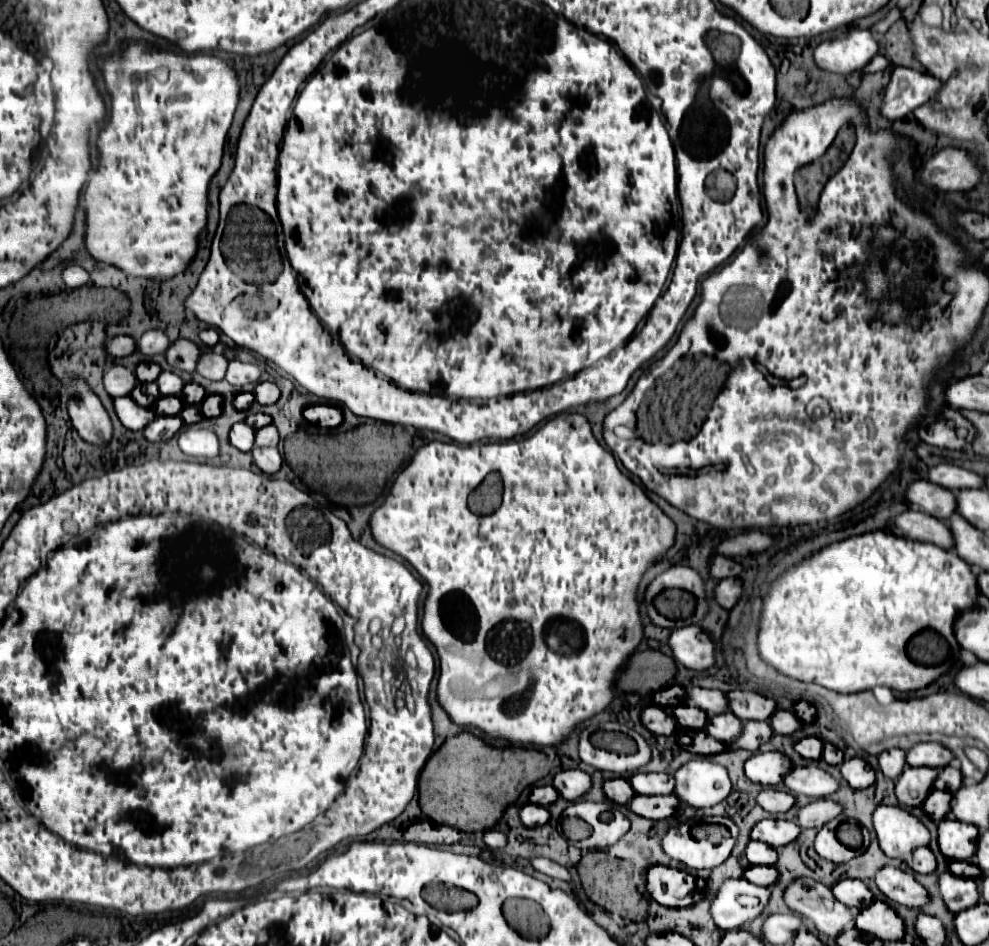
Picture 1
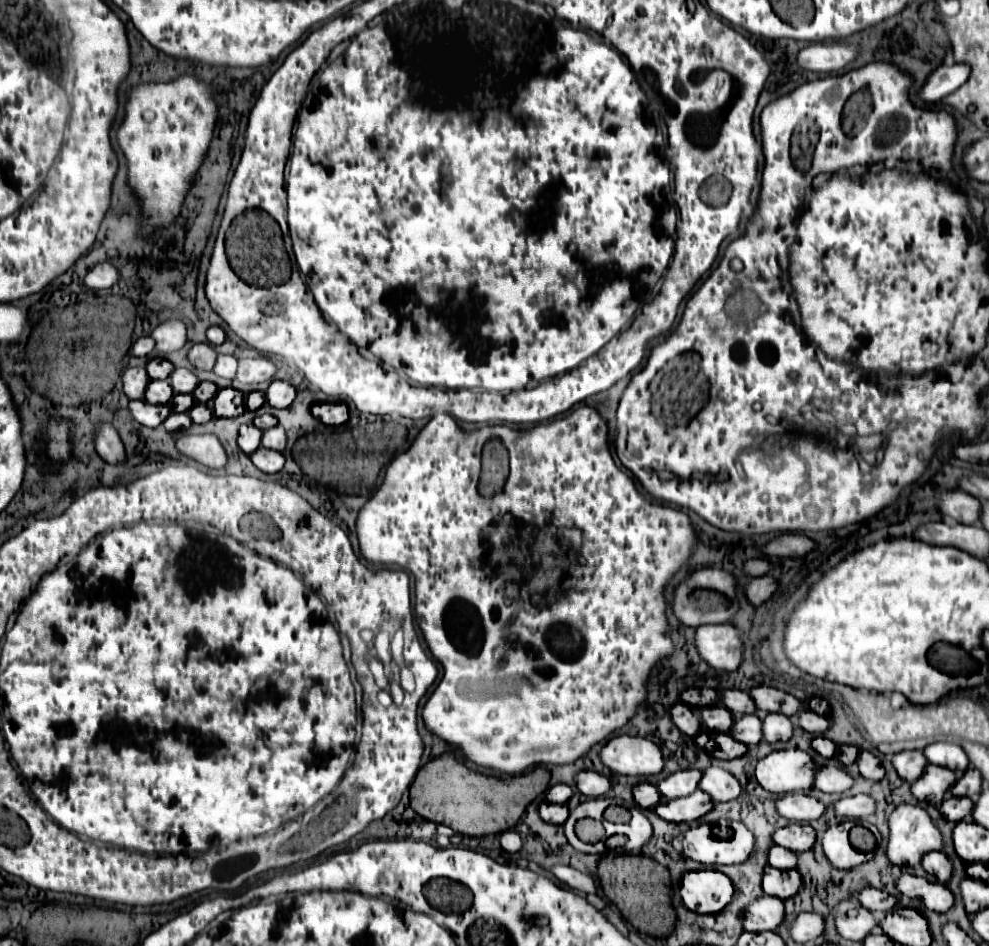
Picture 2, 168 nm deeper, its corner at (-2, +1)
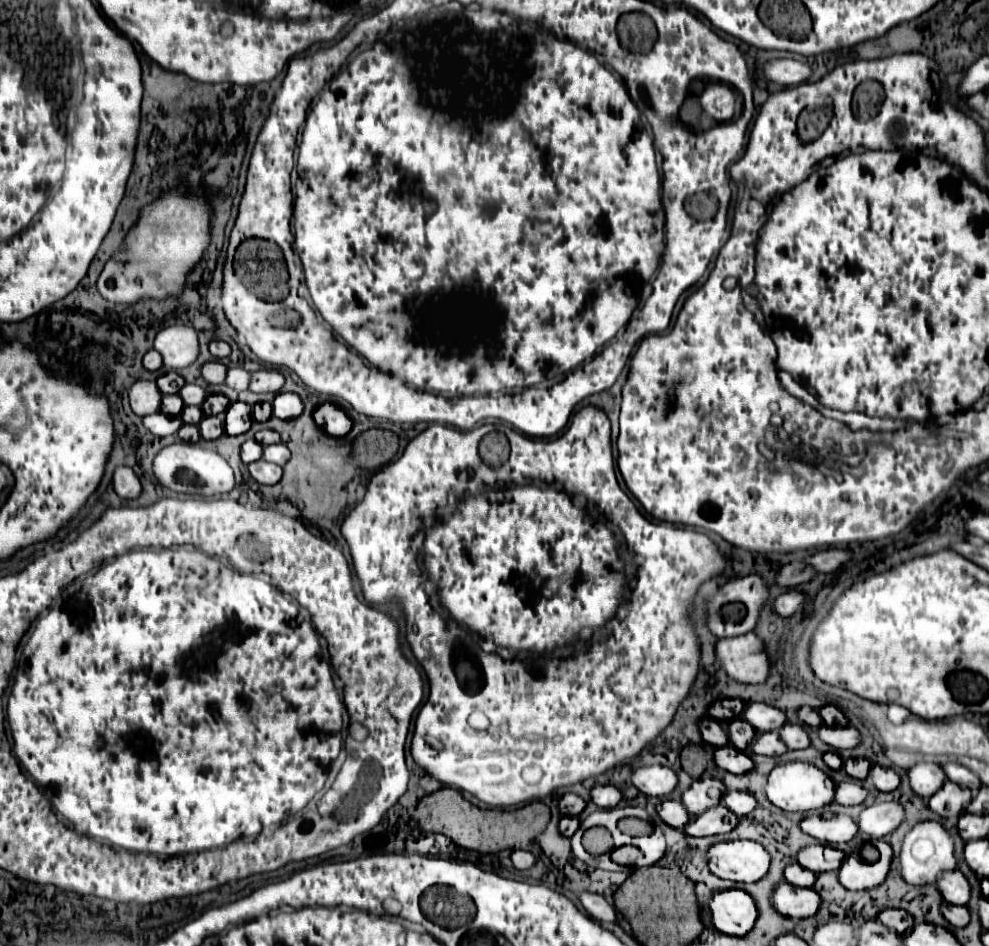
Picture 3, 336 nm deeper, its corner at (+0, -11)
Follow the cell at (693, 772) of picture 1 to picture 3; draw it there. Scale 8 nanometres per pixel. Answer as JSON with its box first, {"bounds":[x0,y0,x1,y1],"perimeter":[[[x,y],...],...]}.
{"bounds":[723,791,757,817],"perimeter":[[[725,791],[723,803],[727,809],[731,809],[739,817],[751,813],[757,807],[757,799],[749,793],[743,793],[743,791]]]}

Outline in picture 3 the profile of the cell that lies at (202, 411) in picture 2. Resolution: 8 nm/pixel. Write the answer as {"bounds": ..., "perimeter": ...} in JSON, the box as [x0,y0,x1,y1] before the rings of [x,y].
{"bounds":[199,415,225,439],"perimeter":[[[217,415],[217,417],[203,417],[201,423],[199,423],[199,431],[203,435],[203,439],[219,439],[223,433],[225,433],[225,427],[223,427],[223,415]]]}

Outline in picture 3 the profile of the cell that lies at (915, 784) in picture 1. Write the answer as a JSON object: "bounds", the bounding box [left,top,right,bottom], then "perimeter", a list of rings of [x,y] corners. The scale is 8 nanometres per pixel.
{"bounds":[929,781,971,817],"perimeter":[[[945,781],[945,785],[941,787],[941,791],[937,791],[931,799],[929,799],[929,807],[939,813],[941,817],[953,817],[953,815],[961,815],[965,813],[965,807],[969,805],[969,799],[971,799],[971,791],[957,785],[957,783],[951,783],[951,781]]]}

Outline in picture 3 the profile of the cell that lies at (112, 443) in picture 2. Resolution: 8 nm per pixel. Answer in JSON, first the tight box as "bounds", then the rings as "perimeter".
{"bounds":[113,467,141,499],"perimeter":[[[117,467],[113,473],[113,489],[121,499],[137,499],[141,493],[141,483],[129,467]]]}

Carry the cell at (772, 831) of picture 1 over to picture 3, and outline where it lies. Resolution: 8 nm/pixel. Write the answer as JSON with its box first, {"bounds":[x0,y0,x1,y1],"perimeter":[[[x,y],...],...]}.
{"bounds":[797,845,845,873],"perimeter":[[[809,845],[797,853],[797,863],[815,873],[837,871],[841,861],[845,861],[845,853],[829,845]]]}

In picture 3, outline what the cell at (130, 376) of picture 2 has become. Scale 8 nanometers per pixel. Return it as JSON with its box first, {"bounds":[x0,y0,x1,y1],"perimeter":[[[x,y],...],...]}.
{"bounds":[129,381,163,417],"perimeter":[[[137,381],[129,391],[131,409],[139,417],[157,413],[161,407],[161,397],[163,397],[163,393],[159,391],[155,381]]]}

